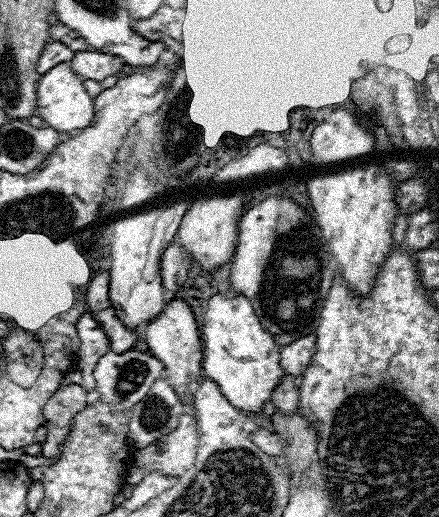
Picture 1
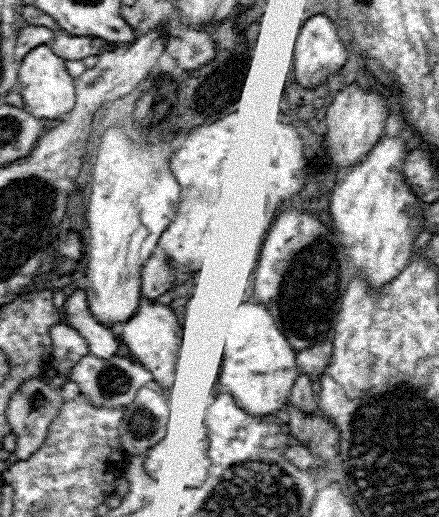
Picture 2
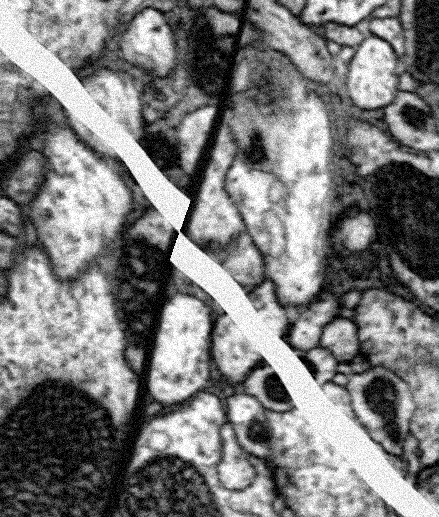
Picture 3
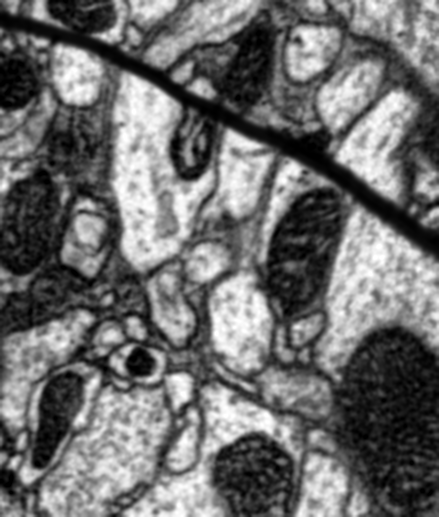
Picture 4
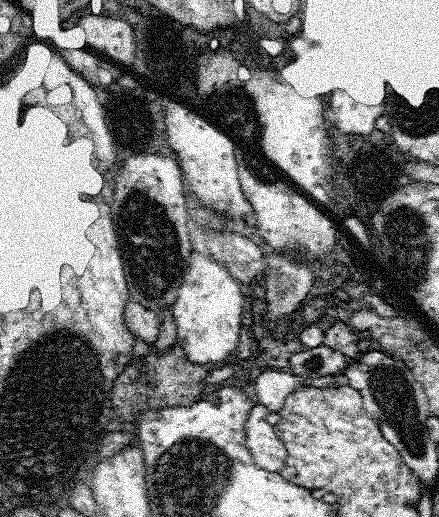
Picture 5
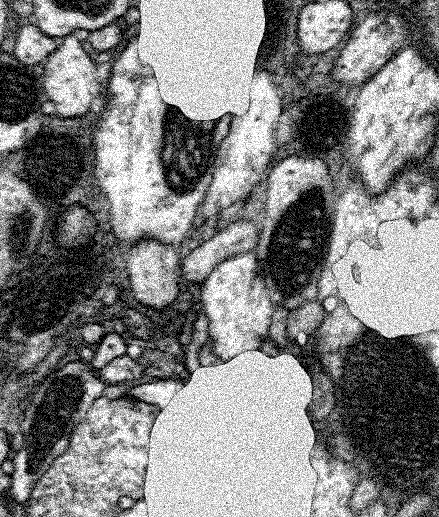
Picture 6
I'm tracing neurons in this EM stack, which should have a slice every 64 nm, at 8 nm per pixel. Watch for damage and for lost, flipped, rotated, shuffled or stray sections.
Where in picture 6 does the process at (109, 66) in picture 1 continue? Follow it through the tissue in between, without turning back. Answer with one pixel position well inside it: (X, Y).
(110, 37)

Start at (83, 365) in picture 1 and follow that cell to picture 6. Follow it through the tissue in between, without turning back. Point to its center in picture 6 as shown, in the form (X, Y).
(113, 346)

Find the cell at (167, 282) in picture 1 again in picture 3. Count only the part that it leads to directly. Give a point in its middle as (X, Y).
(245, 267)

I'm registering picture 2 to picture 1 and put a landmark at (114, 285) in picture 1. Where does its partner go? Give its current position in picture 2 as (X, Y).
(90, 293)

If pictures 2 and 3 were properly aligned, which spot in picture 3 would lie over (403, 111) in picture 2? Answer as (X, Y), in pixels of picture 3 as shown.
(51, 119)

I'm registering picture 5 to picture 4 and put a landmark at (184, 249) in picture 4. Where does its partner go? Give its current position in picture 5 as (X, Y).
(267, 252)

